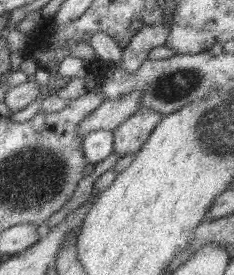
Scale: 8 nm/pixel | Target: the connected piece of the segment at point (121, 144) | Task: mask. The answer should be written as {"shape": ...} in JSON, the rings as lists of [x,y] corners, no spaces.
{"shape":[[[139,108],[131,116],[128,116],[112,132],[112,152],[117,156],[133,155],[147,140],[149,133],[162,119],[162,114],[149,108]]]}

